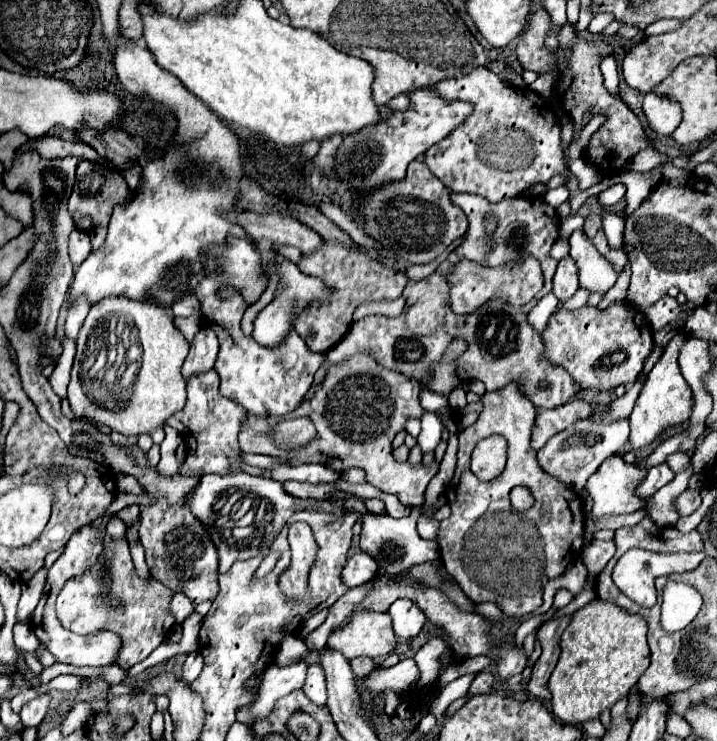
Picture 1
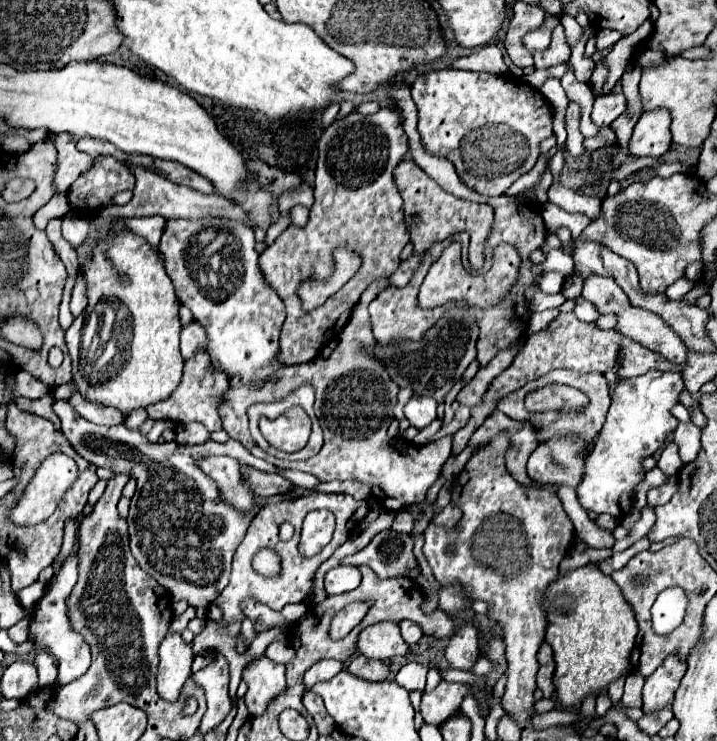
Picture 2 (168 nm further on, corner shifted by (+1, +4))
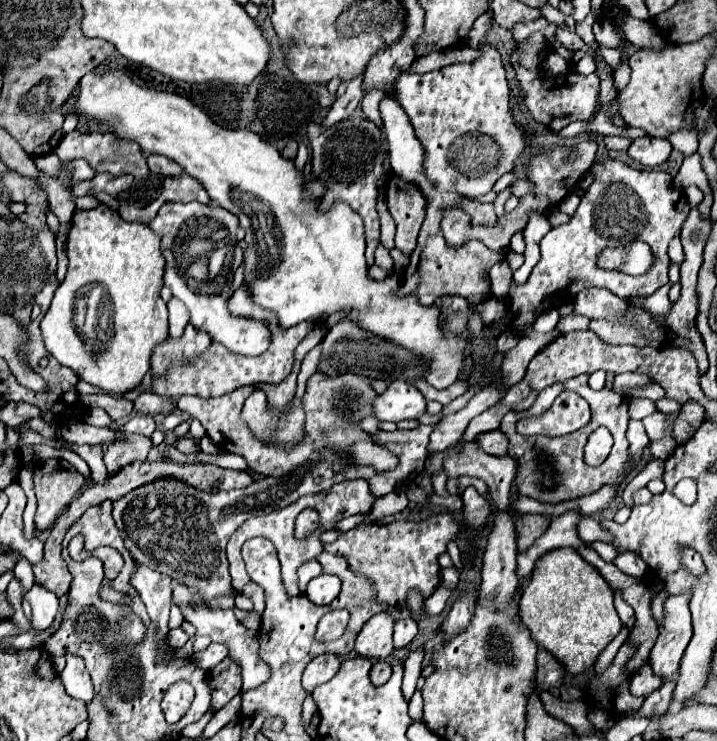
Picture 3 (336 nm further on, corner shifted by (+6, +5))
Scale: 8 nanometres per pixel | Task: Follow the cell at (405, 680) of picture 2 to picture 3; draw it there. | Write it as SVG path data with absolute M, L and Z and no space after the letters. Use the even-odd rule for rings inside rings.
M418 689L415 690L413 698L409 702L408 713L413 721L422 721L423 698L421 691L419 691Z

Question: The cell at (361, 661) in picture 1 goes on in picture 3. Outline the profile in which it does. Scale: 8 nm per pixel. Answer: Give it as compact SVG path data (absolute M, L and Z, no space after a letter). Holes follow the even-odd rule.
M381 660L375 662L371 668L371 682L375 686L383 686L385 680L389 680L389 678L391 678L391 666L387 662L381 662Z

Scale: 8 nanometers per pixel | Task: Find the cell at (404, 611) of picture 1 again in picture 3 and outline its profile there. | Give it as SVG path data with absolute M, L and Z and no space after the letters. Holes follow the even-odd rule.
M399 620L393 624L393 644L395 648L407 646L417 634L417 624L413 620Z

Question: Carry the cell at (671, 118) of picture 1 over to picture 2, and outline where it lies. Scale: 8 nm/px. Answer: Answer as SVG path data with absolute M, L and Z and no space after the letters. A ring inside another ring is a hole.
M668 109L644 111L638 123L634 125L630 153L638 157L660 157L668 151L670 143L672 143L670 111Z

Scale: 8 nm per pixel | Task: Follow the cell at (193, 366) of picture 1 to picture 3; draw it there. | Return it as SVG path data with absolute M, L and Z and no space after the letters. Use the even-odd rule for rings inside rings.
M175 297L167 302L167 308L169 308L169 332L171 336L181 336L181 332L185 330L189 322L189 312L185 305Z

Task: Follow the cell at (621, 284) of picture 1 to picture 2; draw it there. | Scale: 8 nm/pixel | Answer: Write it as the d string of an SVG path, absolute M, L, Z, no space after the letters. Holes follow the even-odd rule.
M576 297L576 301L580 301L580 303L576 305L574 313L576 313L580 319L584 319L584 321L596 321L596 319L600 317L600 311L596 309L594 303L588 303L588 301L584 301L582 297Z

